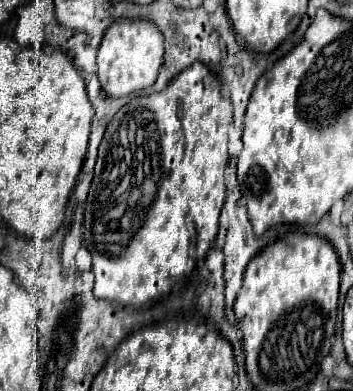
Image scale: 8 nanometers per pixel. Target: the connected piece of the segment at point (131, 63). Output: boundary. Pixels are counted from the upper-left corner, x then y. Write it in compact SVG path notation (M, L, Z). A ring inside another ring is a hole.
M115 20L97 52L97 76L109 96L127 96L135 90L149 88L163 64L163 34L149 20Z

